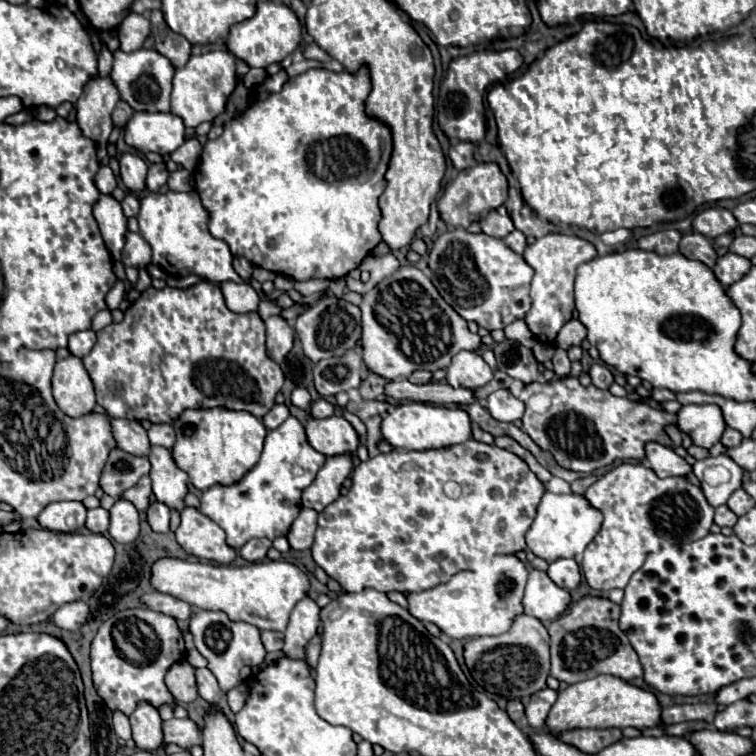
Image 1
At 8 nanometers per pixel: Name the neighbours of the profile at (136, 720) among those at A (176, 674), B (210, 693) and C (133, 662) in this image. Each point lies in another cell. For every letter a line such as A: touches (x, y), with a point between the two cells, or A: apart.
A: apart
B: apart
C: touches (140, 702)

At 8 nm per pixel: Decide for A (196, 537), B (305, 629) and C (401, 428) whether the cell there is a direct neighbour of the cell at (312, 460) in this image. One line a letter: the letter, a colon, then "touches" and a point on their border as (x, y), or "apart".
A: touches (220, 527)
B: apart
C: apart

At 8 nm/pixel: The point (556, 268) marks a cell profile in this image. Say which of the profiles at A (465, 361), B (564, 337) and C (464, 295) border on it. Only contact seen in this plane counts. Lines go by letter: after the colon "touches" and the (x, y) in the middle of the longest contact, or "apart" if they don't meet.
A: apart
B: touches (559, 331)
C: touches (530, 283)

